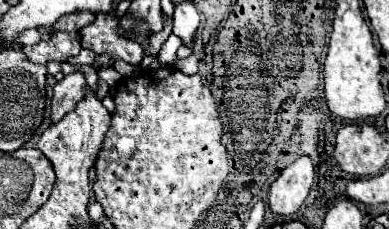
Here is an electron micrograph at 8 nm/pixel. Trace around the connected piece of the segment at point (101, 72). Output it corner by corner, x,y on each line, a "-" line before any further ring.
112,67
99,69
97,73
99,75
99,79
107,82
110,88
116,87
118,82
122,79
122,76

